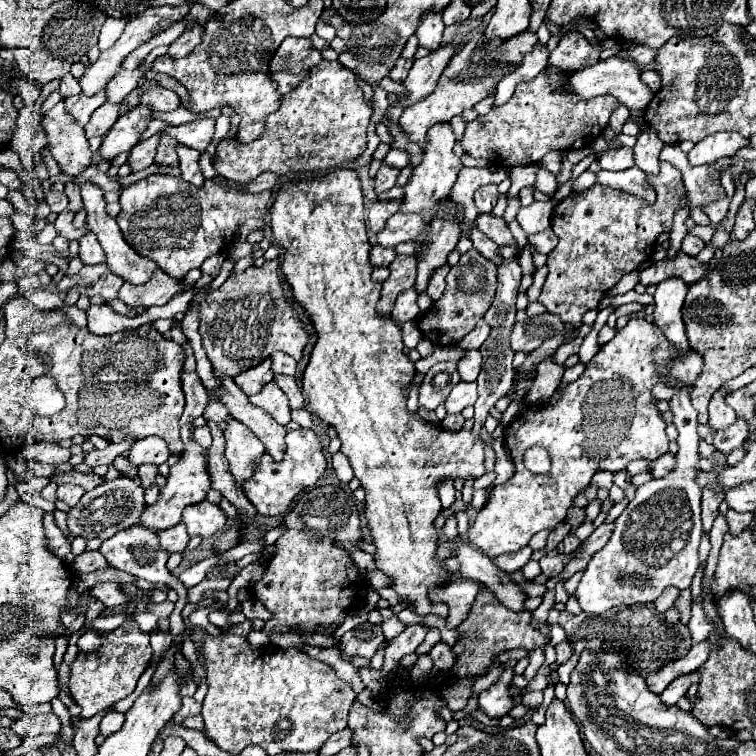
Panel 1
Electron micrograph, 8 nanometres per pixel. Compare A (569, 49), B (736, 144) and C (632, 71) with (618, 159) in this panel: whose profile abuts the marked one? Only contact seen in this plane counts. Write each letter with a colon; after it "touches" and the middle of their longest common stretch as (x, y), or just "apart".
A: apart
B: apart
C: apart

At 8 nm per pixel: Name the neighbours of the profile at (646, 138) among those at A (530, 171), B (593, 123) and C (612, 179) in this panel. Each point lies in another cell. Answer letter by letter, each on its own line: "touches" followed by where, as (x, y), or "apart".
A: apart
B: apart
C: touches (641, 170)

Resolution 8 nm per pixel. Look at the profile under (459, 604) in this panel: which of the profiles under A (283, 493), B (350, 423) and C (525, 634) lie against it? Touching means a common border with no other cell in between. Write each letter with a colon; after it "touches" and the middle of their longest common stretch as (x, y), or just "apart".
A: apart
B: touches (440, 601)
C: touches (470, 609)

